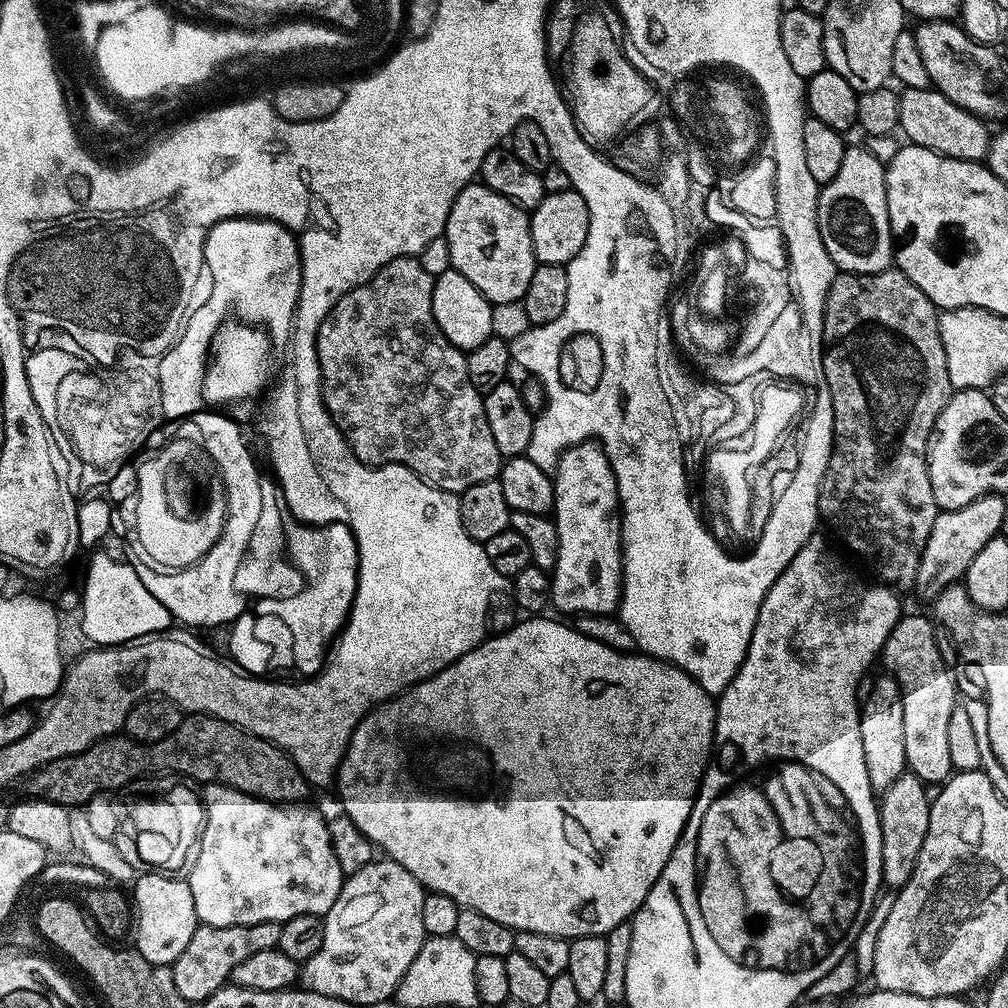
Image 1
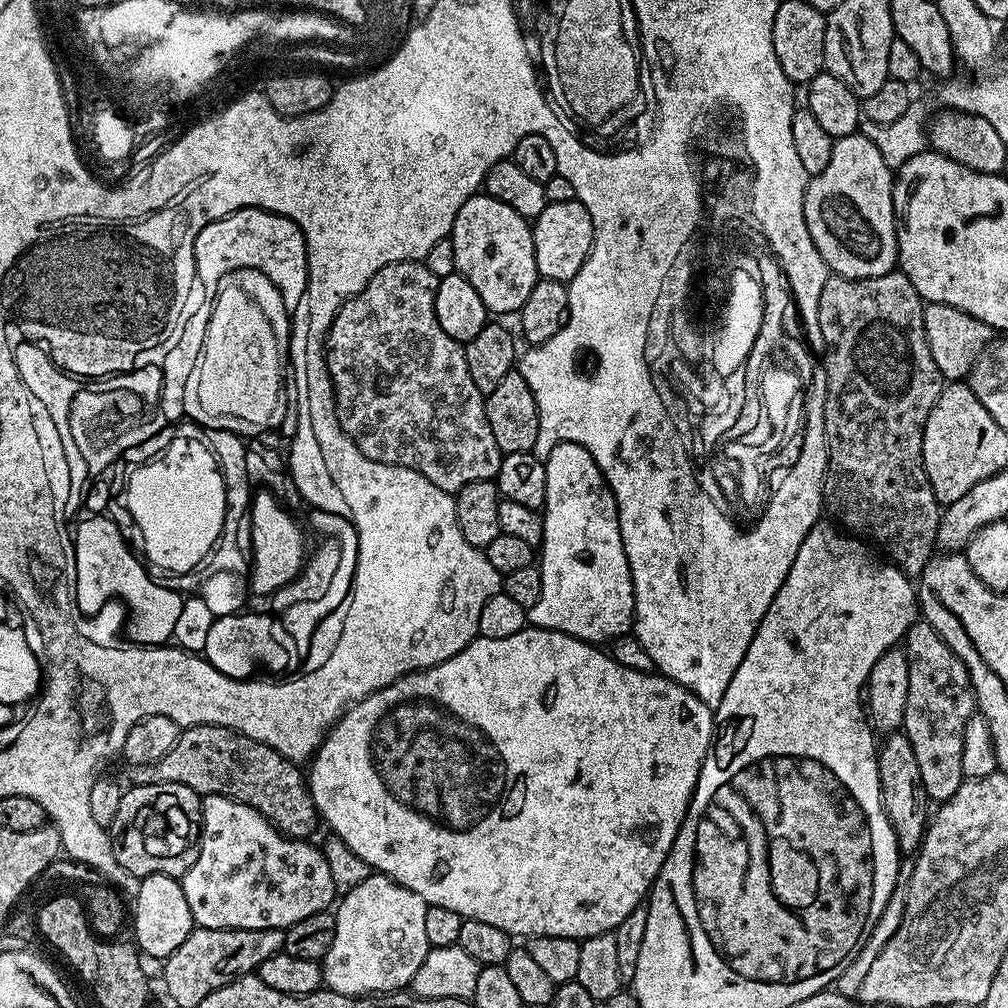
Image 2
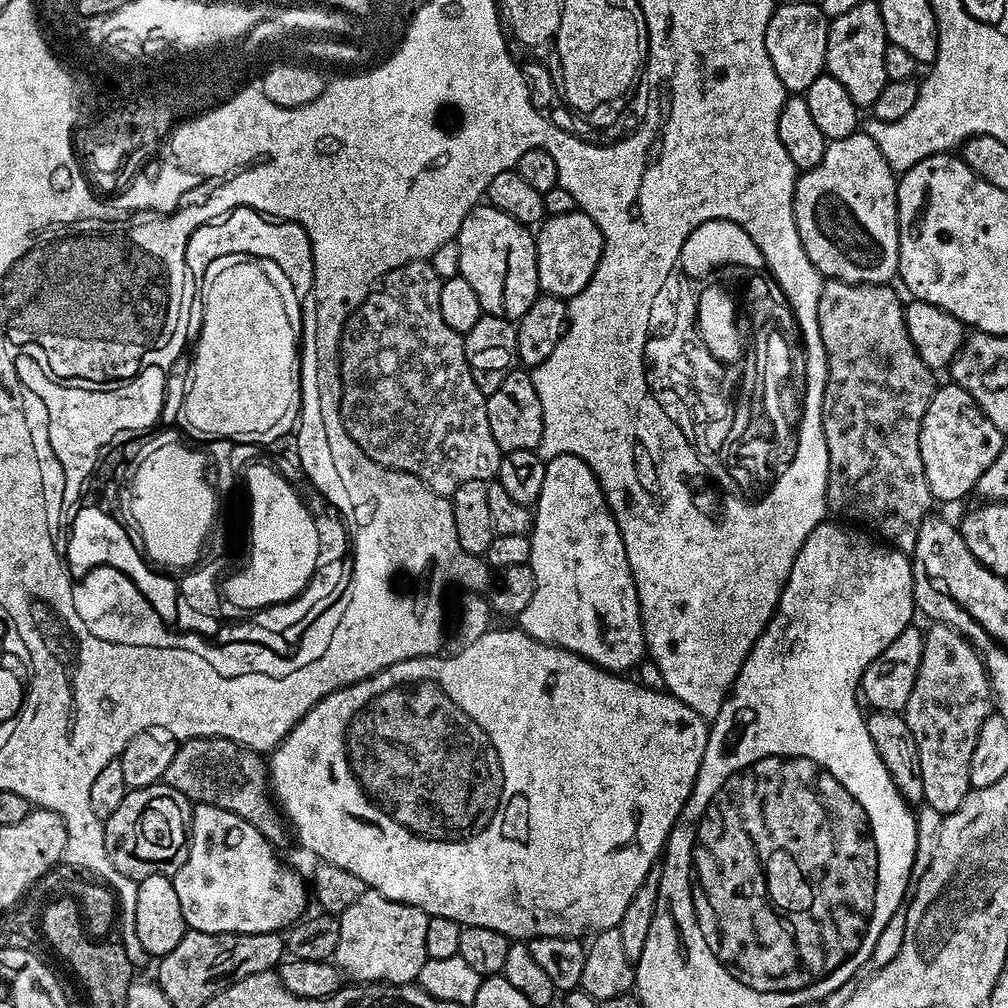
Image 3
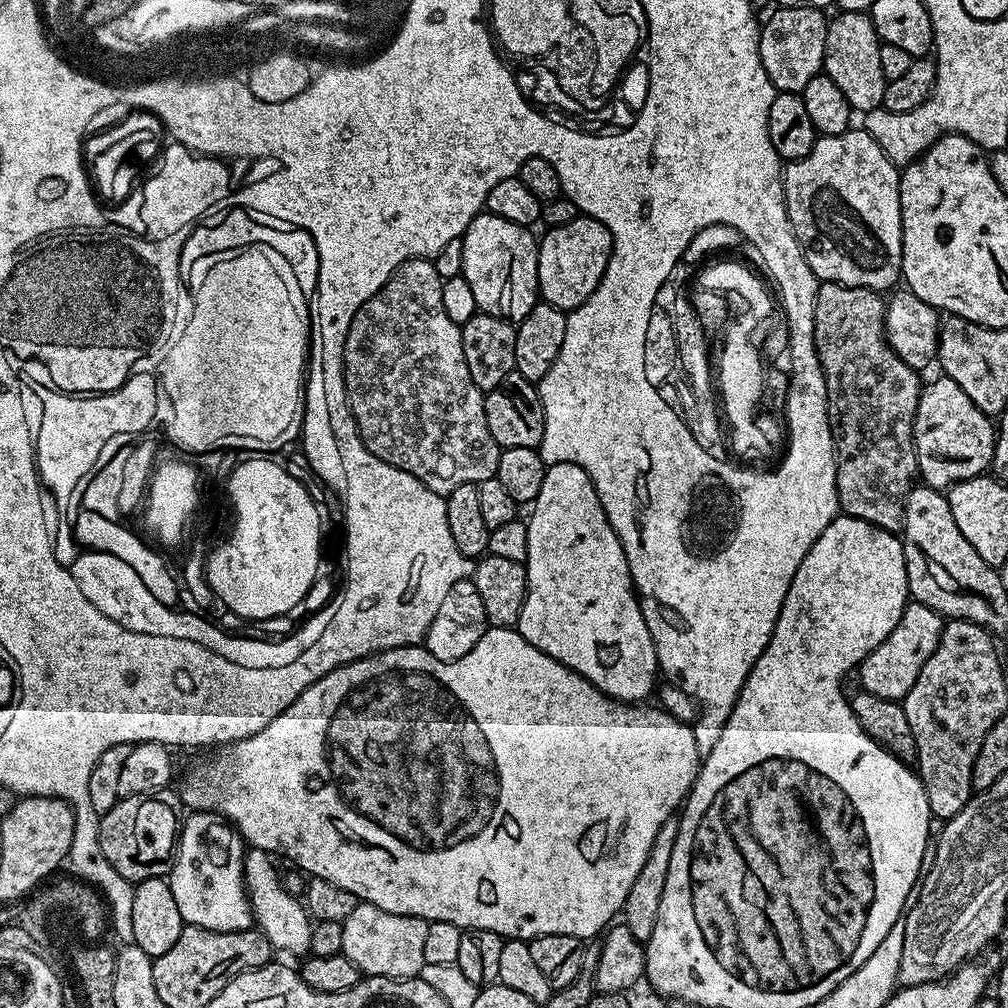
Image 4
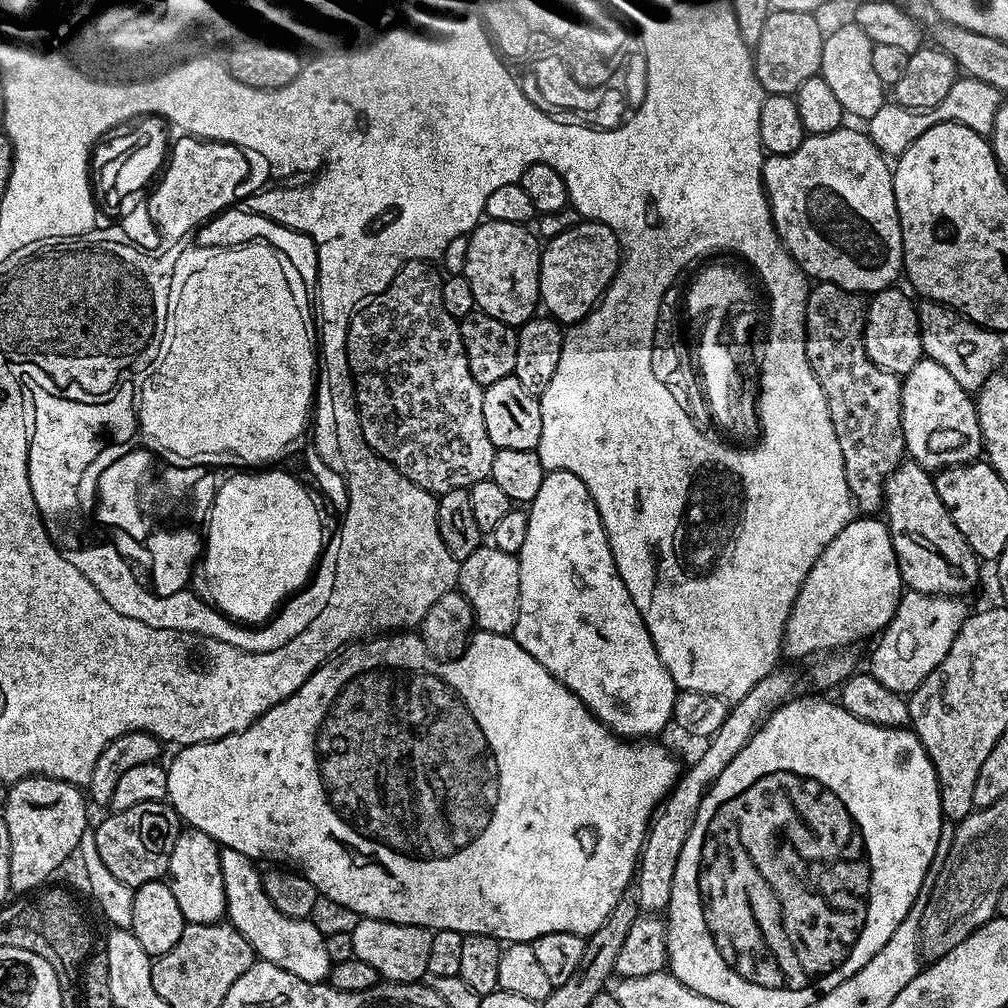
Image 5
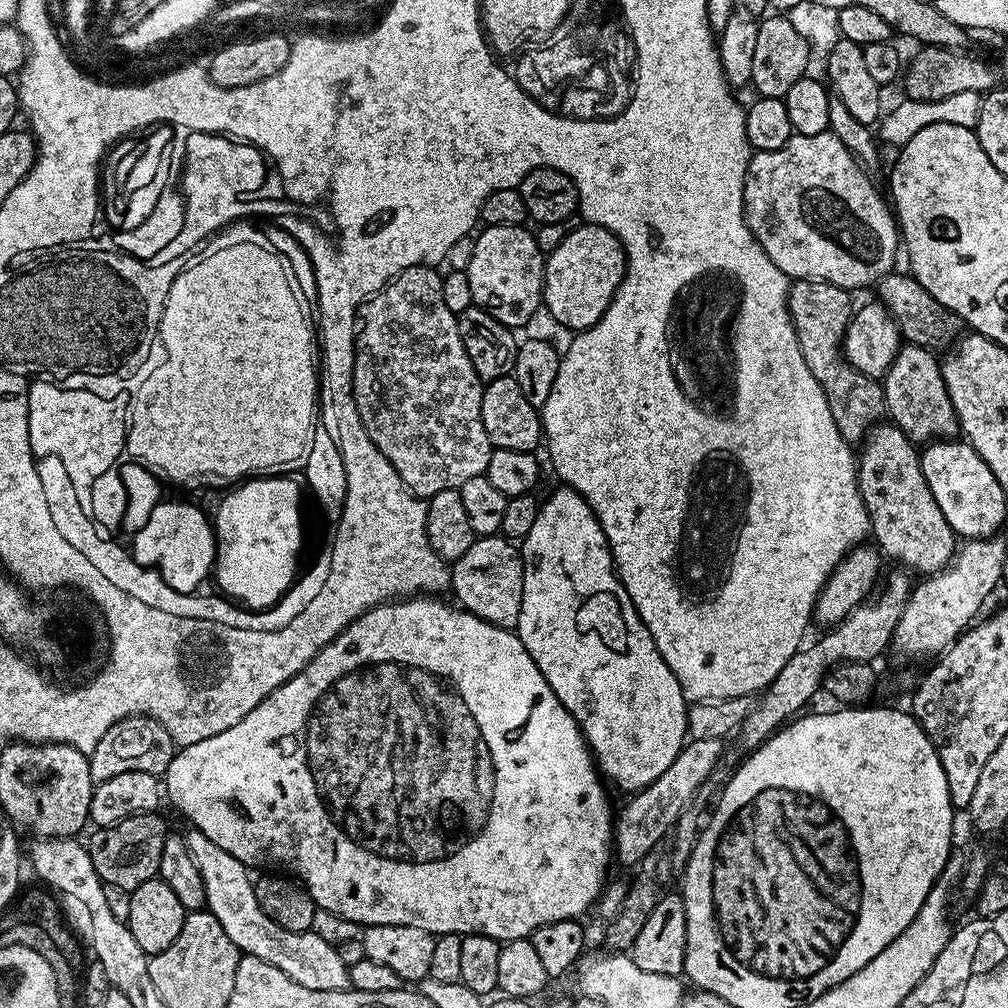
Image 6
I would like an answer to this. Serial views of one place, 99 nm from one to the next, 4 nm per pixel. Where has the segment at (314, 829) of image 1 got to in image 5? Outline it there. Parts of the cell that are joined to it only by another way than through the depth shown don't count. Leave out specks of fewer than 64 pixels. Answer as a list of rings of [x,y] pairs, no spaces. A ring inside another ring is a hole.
[[[190,827],[181,831],[178,842],[174,842],[174,854],[170,854],[167,879],[187,923],[214,923],[225,919],[228,903],[222,882],[220,848],[205,832]]]

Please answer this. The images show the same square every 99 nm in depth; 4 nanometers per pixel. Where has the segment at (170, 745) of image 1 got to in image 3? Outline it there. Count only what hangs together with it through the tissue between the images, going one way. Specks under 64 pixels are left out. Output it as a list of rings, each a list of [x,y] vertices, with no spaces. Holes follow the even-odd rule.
[[[226,738],[185,740],[177,747],[174,758],[166,769],[163,783],[186,794],[186,798],[193,805],[218,806],[222,810],[238,814],[238,818],[246,818],[246,822],[250,822],[250,826],[254,826],[254,830],[258,830],[258,834],[262,834],[262,838],[269,840],[277,850],[294,844],[294,836],[287,819],[270,799],[269,765],[261,753],[245,744]]]

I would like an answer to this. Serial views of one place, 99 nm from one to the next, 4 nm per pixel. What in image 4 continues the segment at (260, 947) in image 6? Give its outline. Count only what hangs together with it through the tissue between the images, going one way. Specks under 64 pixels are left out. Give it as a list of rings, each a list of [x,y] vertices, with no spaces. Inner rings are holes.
[[[249,847],[244,854],[244,887],[248,889],[248,901],[252,903],[254,924],[272,944],[273,949],[303,957],[310,946],[313,921],[308,909],[293,893],[284,889],[281,869],[276,869],[273,853]]]

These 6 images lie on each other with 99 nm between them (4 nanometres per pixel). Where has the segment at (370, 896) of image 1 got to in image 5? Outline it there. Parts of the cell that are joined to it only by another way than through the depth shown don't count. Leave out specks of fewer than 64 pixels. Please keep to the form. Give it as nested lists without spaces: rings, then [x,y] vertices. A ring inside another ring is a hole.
[[[362,918],[352,931],[355,959],[367,962],[388,982],[414,984],[428,976],[432,932],[422,926],[395,924],[389,920]]]

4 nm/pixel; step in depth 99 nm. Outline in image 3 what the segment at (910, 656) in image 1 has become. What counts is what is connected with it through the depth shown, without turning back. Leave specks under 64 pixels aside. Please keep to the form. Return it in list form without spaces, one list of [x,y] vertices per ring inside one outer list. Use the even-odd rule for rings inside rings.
[[[932,622],[927,626],[929,628],[925,627],[923,629],[922,666],[918,666],[918,678],[914,678],[914,690],[910,690],[910,702],[906,702],[902,715],[906,723],[910,726],[911,732],[914,734],[914,742],[918,742],[918,762],[922,762],[924,804],[935,808],[945,817],[949,816],[954,810],[958,810],[958,806],[962,806],[966,794],[972,788],[972,783],[970,782],[970,754],[974,754],[974,742],[978,742],[978,730],[982,728],[982,722],[986,722],[986,718],[993,715],[994,697],[992,695],[992,684],[988,681],[988,672],[984,668],[984,661],[976,653],[970,641],[961,632],[956,632],[945,624]]]

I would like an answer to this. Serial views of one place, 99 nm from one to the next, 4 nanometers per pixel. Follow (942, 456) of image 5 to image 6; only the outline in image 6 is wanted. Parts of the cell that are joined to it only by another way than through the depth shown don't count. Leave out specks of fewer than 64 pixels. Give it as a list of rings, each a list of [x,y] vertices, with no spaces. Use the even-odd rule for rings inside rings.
[[[905,343],[888,367],[888,373],[882,377],[887,415],[913,442],[950,440],[961,435],[960,423],[942,378],[941,361],[932,356],[935,355],[929,349]]]

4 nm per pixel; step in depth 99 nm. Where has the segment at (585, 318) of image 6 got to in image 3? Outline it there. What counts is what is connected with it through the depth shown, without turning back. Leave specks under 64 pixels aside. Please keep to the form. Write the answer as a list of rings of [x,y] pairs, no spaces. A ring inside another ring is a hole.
[[[579,210],[548,216],[539,225],[535,237],[540,292],[561,298],[578,295],[590,282],[590,278],[594,278],[594,270],[600,268],[604,249],[604,235],[594,218]]]

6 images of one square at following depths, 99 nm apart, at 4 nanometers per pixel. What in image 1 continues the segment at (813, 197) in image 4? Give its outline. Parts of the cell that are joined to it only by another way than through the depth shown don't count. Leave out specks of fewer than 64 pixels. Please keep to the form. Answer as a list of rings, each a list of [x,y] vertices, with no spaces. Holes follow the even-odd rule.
[[[866,146],[845,147],[838,174],[823,185],[816,207],[819,235],[840,272],[885,272],[894,260],[892,227],[886,206],[886,165]]]

